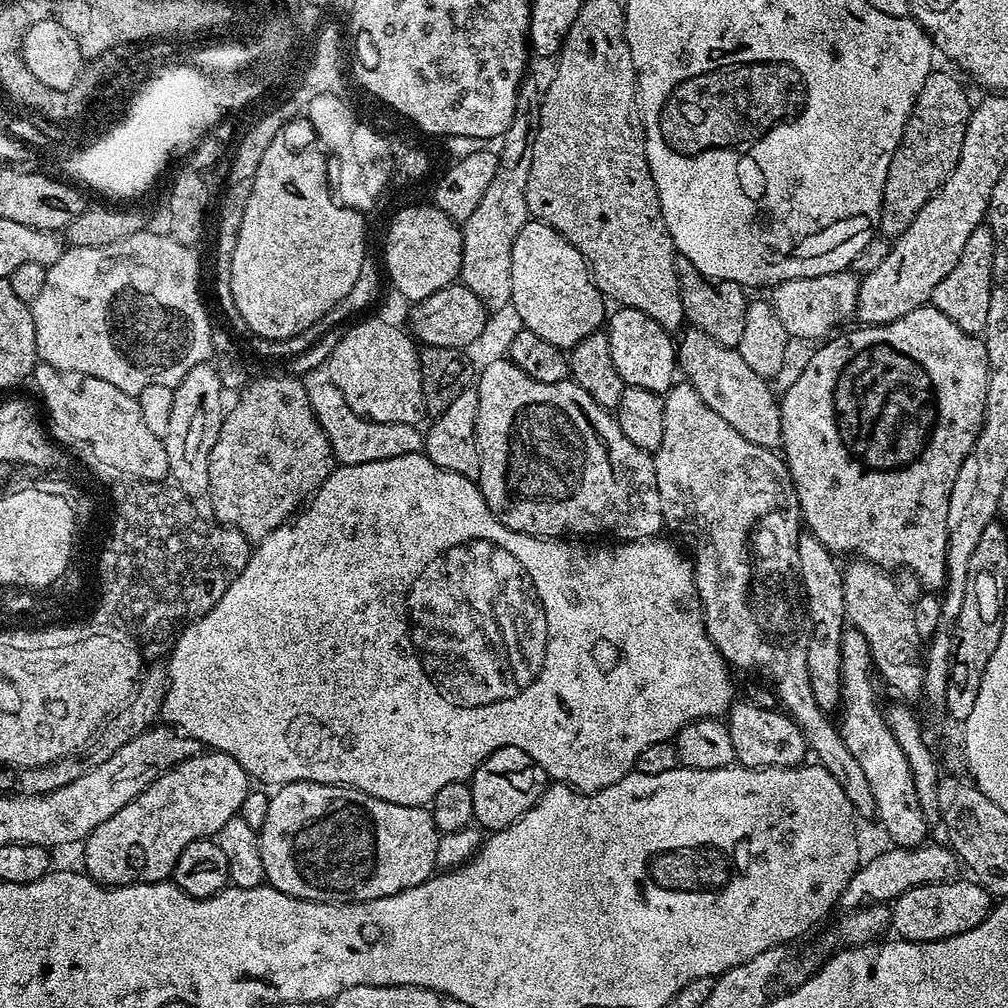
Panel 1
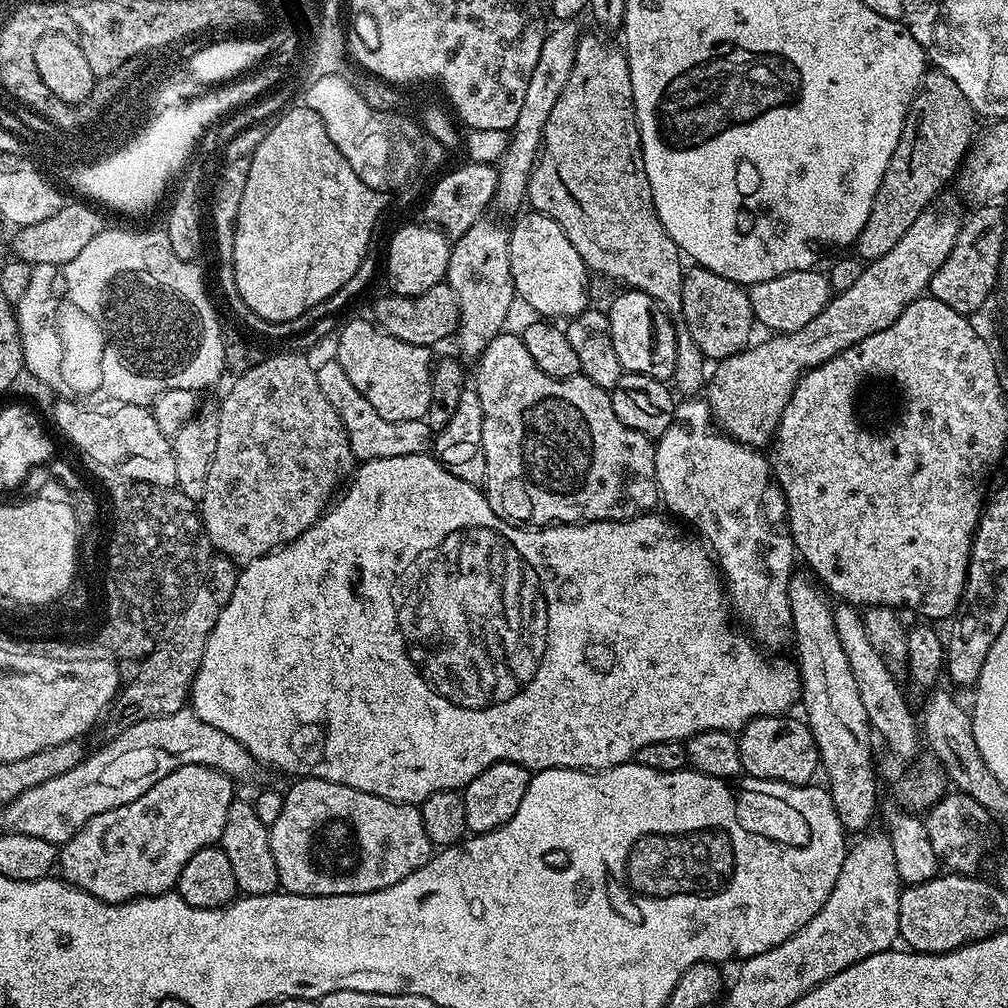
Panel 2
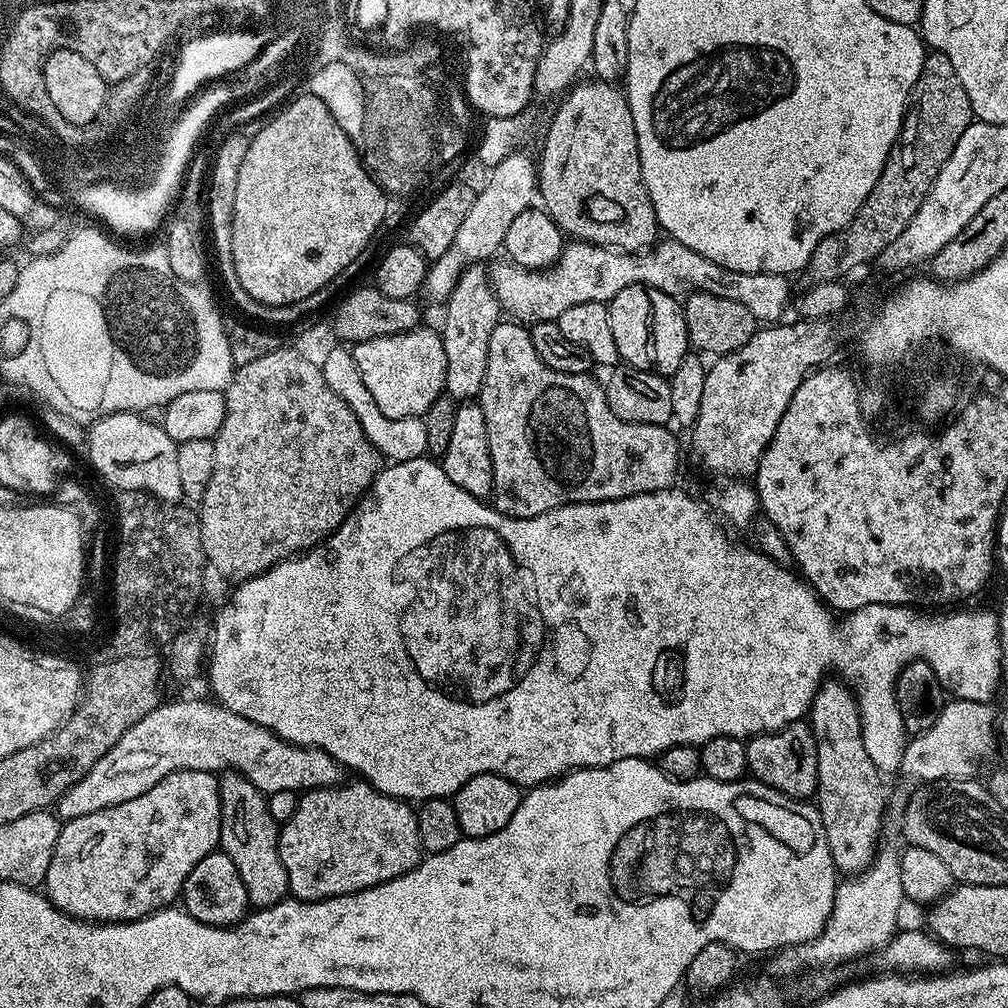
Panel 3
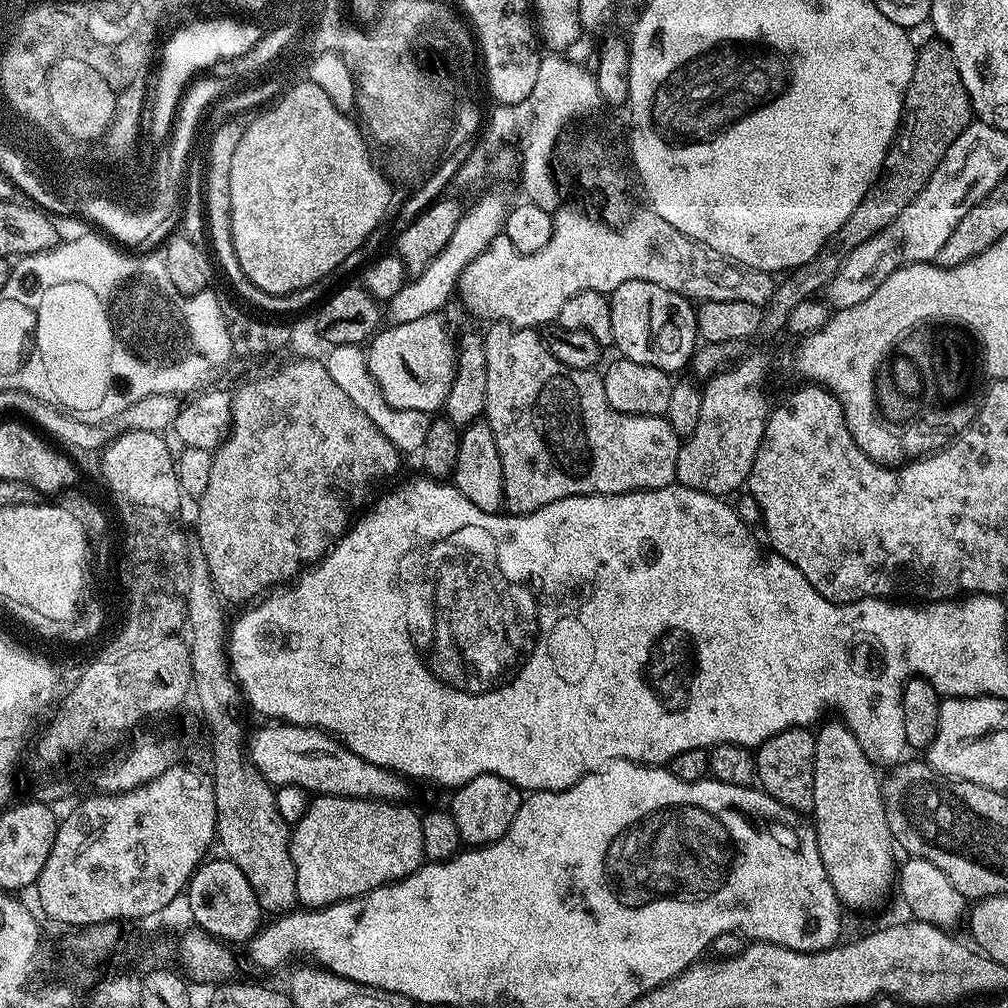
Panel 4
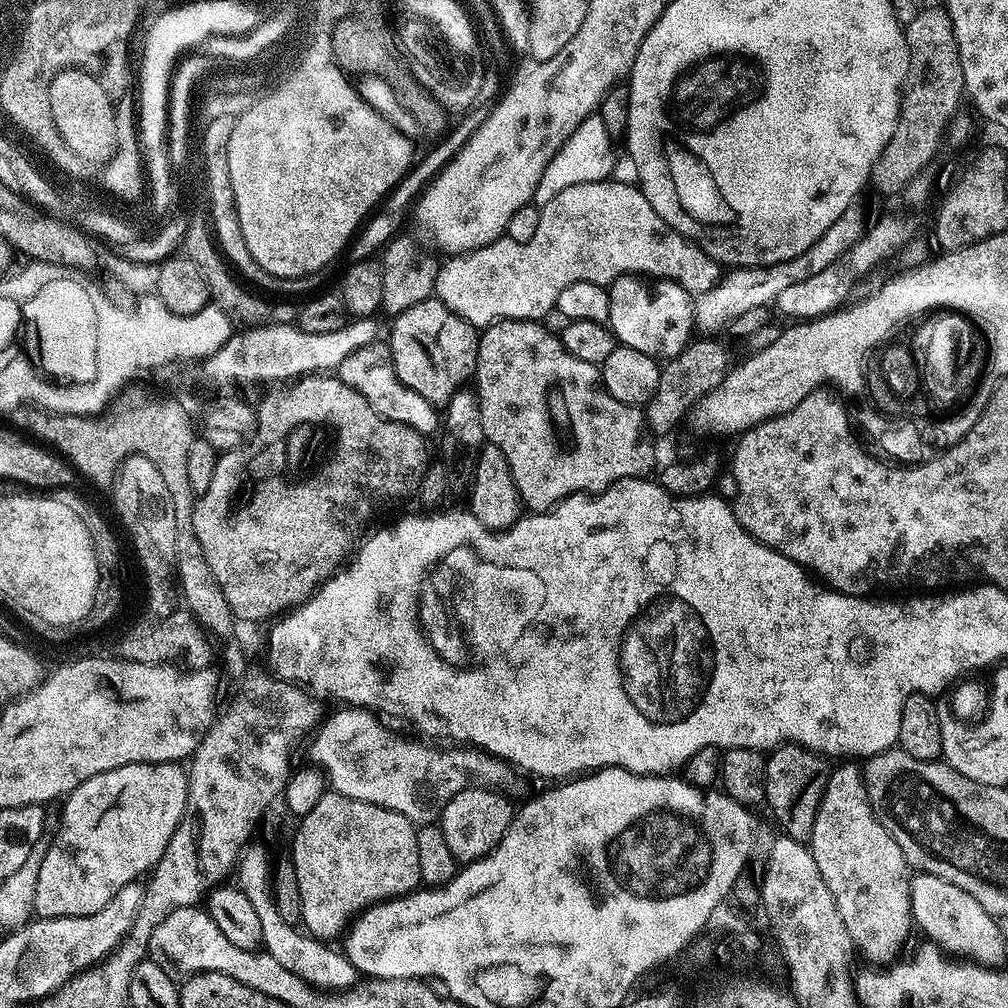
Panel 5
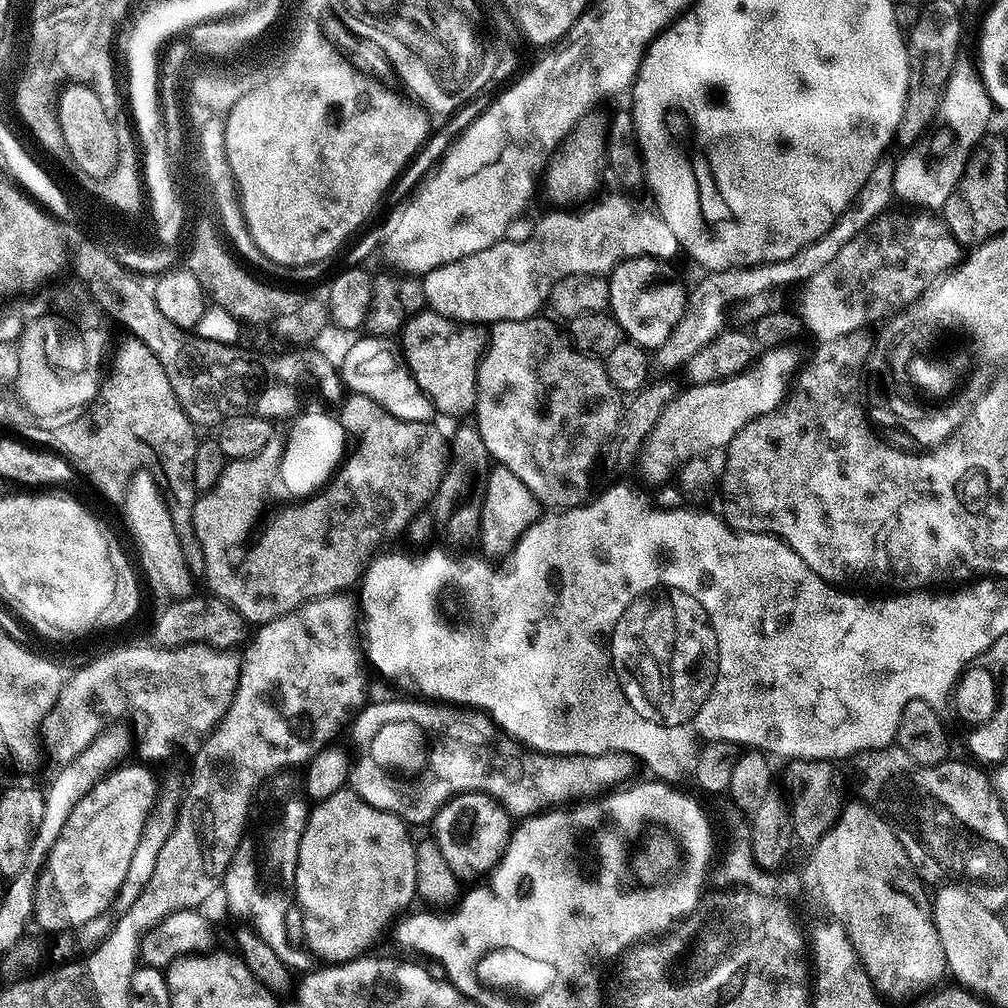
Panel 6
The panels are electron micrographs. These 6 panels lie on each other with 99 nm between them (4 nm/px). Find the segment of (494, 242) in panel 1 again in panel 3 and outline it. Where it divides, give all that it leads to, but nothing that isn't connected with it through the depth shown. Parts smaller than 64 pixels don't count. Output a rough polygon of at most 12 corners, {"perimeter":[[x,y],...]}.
{"perimeter":[[470,265],[443,308],[444,386],[472,402],[502,322],[489,269]]}

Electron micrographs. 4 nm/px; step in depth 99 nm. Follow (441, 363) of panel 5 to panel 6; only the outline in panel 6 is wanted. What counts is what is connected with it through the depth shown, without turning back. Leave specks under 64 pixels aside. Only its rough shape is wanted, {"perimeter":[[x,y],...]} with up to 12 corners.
{"perimeter":[[425,310],[398,336],[433,409],[476,406],[486,332]]}

